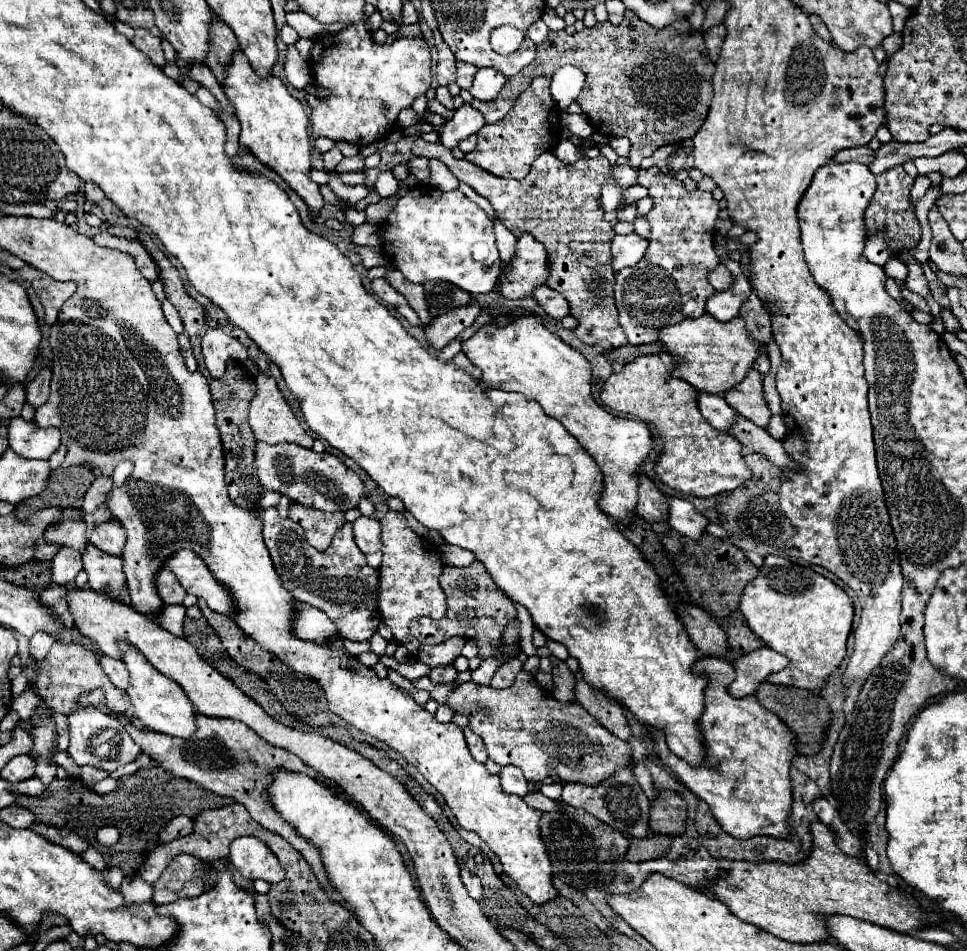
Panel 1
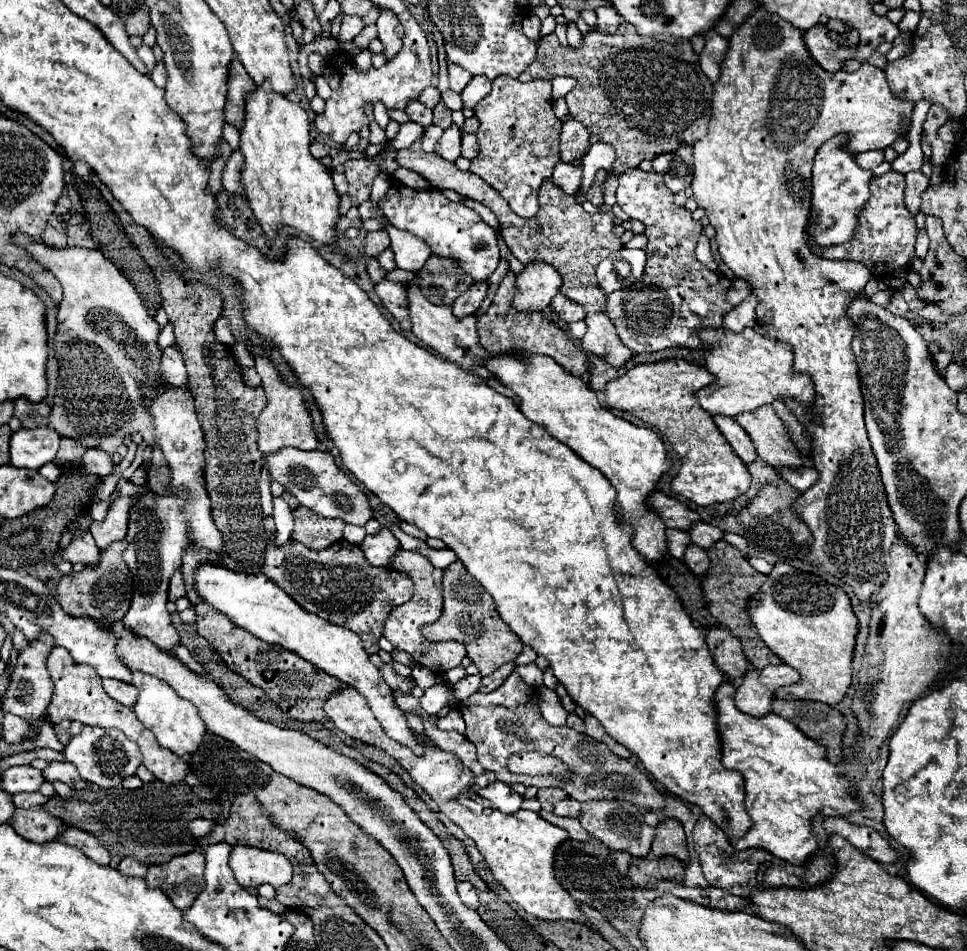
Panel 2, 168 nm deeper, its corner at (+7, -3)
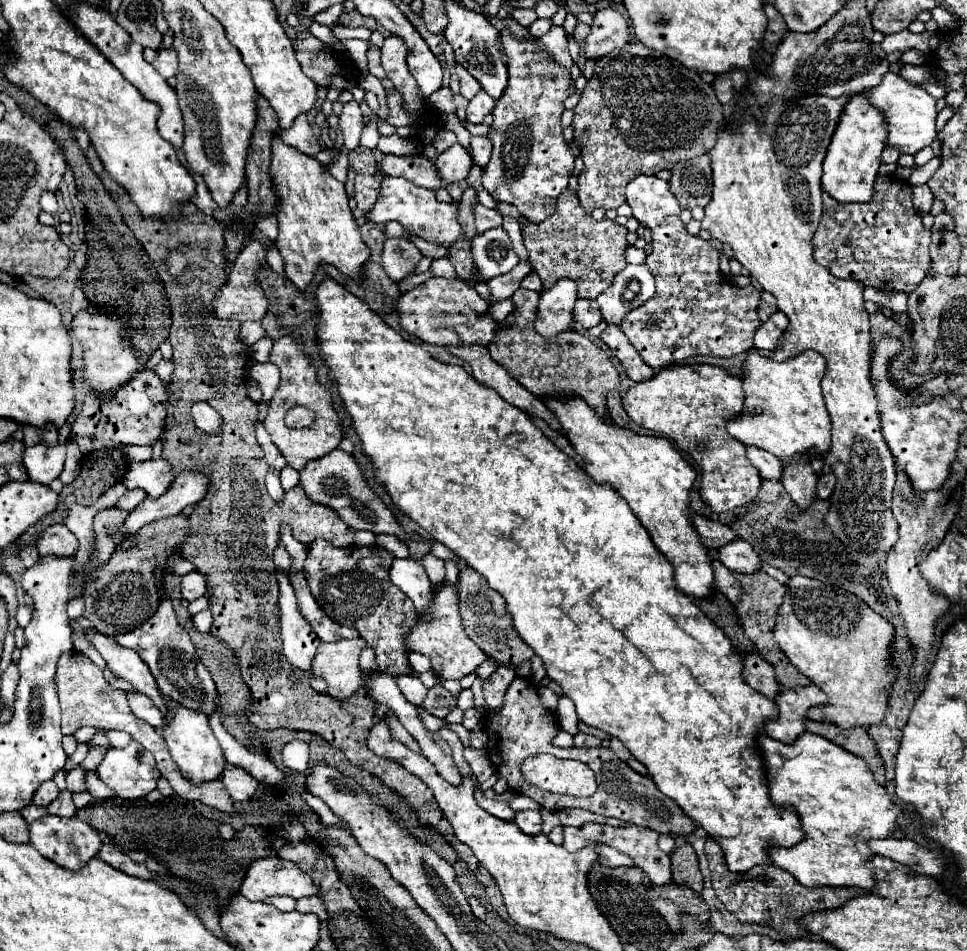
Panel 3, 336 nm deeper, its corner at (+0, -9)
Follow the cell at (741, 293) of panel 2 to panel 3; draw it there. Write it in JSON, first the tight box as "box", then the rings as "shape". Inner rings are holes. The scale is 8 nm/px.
{"box":[758,292,778,322],"shape":[[[762,292],[762,300],[760,300],[760,308],[758,308],[758,316],[762,322],[766,322],[774,312],[778,312],[776,308],[776,298],[768,292]]]}

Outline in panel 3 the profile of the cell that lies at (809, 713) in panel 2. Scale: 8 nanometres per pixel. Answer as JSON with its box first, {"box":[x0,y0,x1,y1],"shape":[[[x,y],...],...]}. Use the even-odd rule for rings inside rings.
{"box":[806,722,886,786],"shape":[[[806,722],[808,732],[812,734],[820,734],[828,740],[832,740],[834,744],[842,746],[844,750],[850,750],[852,754],[864,758],[870,764],[870,770],[876,776],[876,782],[886,786],[886,768],[884,768],[884,760],[878,754],[878,748],[874,744],[874,740],[870,738],[870,734],[864,728],[840,728],[834,724],[820,724],[820,722]]]}

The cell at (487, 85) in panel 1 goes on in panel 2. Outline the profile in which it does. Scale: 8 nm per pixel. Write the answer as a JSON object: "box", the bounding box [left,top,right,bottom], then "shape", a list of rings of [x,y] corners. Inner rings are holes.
{"box":[461,76,491,108],"shape":[[[473,76],[471,82],[465,86],[465,90],[461,92],[461,98],[463,98],[463,106],[465,108],[475,108],[487,94],[491,92],[491,82],[487,76]]]}

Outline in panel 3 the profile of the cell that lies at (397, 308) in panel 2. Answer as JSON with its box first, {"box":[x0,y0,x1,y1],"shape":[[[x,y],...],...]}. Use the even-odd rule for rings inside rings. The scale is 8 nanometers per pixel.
{"box":[398,278,500,346],"shape":[[[430,278],[426,284],[402,294],[398,300],[398,314],[408,334],[438,346],[488,346],[500,330],[500,324],[490,318],[490,304],[484,302],[468,282],[456,278]]]}

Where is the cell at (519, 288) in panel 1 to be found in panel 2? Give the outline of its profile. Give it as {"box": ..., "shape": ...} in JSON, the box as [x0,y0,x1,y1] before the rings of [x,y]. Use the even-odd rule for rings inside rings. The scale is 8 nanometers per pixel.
{"box":[513,264,561,312],"shape":[[[527,264],[515,280],[513,308],[519,312],[543,312],[559,292],[561,276],[549,264]]]}

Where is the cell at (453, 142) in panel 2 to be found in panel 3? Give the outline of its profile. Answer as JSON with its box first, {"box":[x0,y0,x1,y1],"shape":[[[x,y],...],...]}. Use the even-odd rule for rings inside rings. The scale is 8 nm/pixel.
{"box":[434,144,472,184],"shape":[[[454,144],[438,156],[434,166],[446,184],[456,184],[468,176],[470,166],[472,166],[472,158],[460,144]]]}

